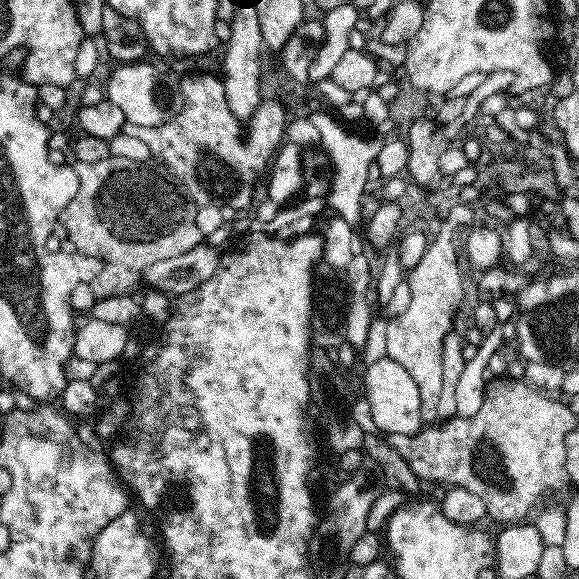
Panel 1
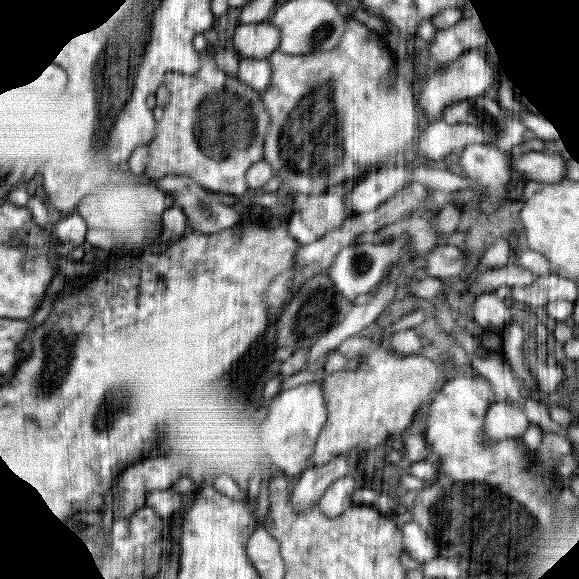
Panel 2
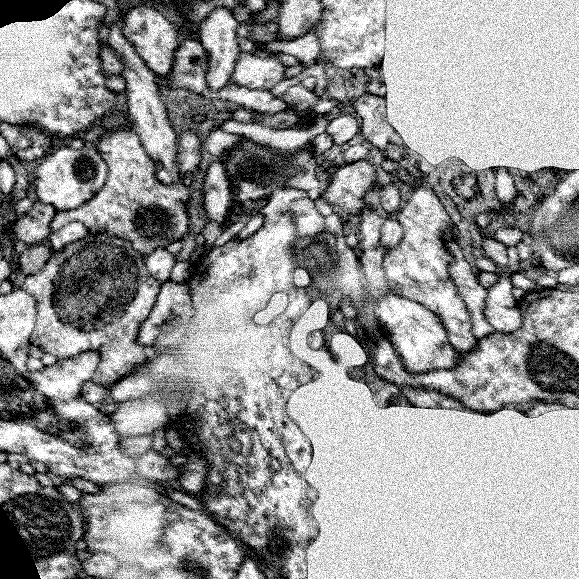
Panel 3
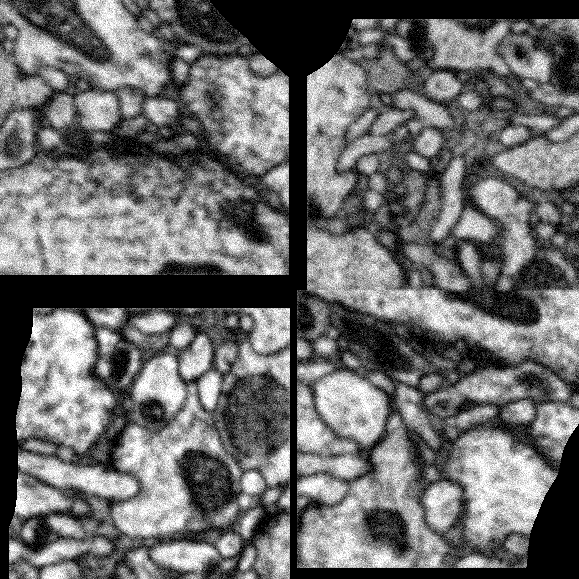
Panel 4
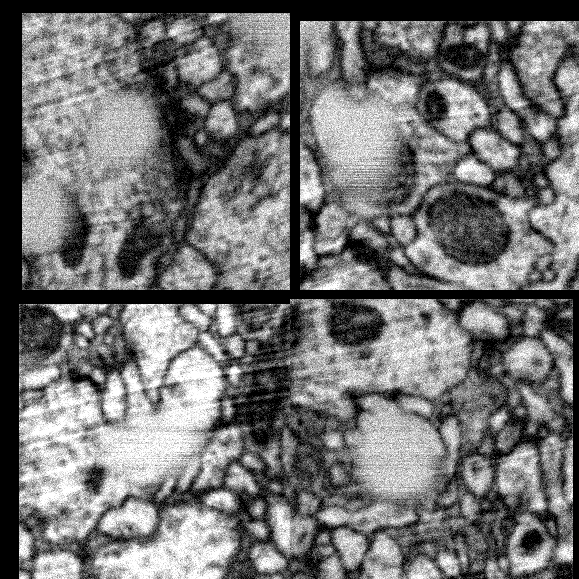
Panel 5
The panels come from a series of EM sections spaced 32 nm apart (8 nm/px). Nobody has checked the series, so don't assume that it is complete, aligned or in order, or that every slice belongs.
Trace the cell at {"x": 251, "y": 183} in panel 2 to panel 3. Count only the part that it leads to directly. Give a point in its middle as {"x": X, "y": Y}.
{"x": 159, "y": 263}

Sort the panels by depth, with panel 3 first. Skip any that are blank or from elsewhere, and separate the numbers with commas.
3, 1, 4, 5, 2

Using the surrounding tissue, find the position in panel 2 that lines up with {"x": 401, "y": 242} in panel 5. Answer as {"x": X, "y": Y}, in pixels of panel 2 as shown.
{"x": 253, "y": 185}

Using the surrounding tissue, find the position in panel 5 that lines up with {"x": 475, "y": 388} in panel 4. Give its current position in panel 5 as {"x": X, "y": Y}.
{"x": 275, "y": 508}

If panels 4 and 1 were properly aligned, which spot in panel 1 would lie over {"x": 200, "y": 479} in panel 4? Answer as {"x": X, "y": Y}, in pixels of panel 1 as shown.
{"x": 219, "y": 168}

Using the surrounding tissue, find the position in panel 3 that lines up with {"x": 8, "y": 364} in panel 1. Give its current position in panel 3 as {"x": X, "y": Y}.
{"x": 60, "y": 467}

